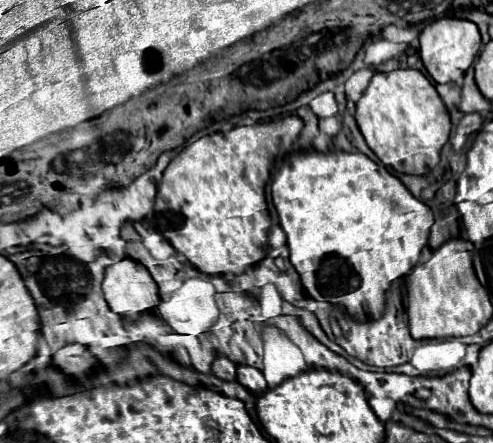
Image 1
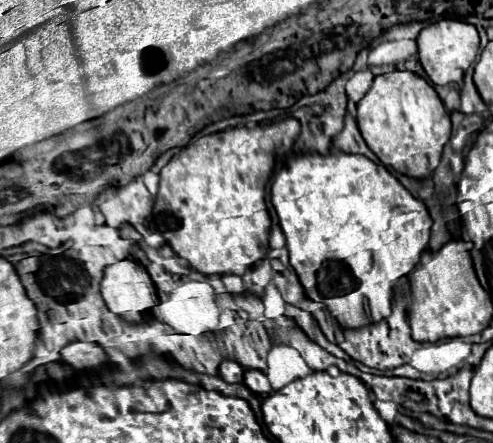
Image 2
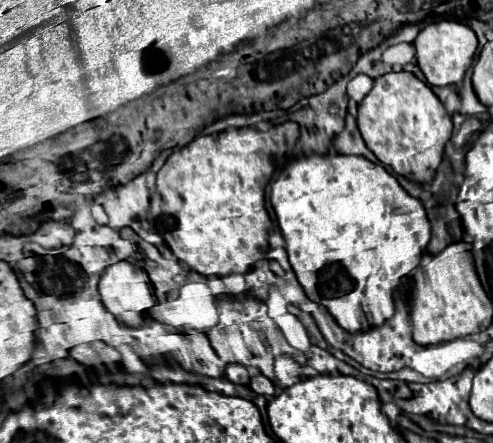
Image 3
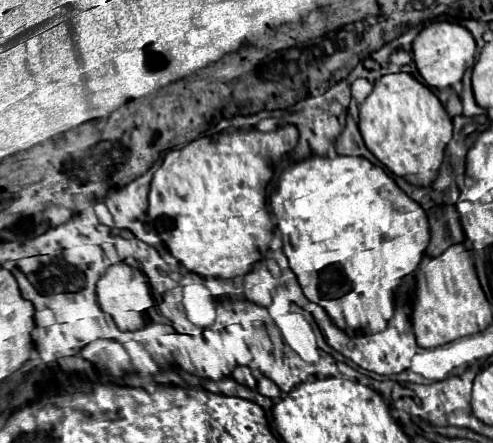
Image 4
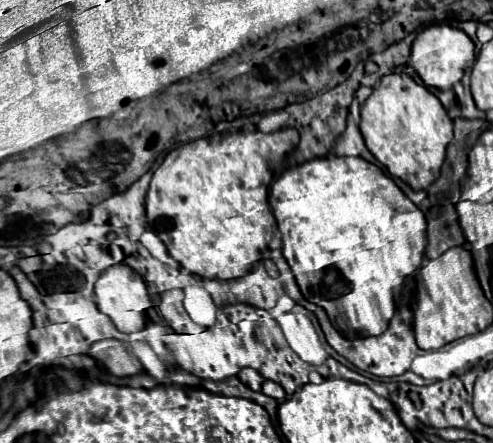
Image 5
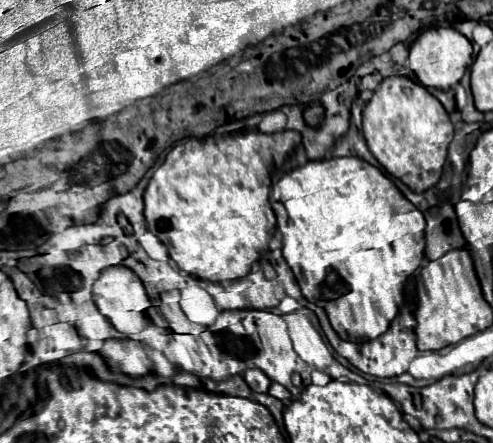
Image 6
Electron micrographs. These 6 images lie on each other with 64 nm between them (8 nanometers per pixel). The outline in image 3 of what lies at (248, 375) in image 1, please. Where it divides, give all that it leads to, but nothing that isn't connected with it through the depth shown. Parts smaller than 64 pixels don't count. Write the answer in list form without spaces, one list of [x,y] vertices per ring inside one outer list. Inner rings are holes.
[[[258,374],[258,376],[254,376],[254,378],[252,378],[250,388],[252,388],[256,394],[268,396],[268,398],[272,398],[272,396],[276,394],[274,382],[272,382],[272,380],[268,380],[268,378],[266,378],[266,376],[262,376],[262,374]]]

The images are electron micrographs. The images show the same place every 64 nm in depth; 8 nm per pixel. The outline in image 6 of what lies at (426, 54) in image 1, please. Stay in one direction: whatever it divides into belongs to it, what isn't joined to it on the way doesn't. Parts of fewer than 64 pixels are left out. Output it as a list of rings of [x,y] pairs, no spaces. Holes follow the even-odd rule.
[[[430,28],[424,30],[418,40],[410,48],[408,66],[416,74],[422,86],[448,90],[460,82],[466,68],[472,64],[472,44],[466,36],[456,32],[454,28]]]

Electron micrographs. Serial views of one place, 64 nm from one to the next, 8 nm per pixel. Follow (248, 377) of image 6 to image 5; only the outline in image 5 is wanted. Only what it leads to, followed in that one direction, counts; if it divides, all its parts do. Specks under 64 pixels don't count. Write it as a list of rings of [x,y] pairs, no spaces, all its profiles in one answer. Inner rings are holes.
[[[242,368],[240,374],[238,374],[238,378],[240,378],[248,388],[252,388],[252,390],[256,390],[256,392],[262,388],[262,382],[264,382],[264,376],[260,376],[260,372],[256,372],[256,370],[252,370],[252,368]]]

